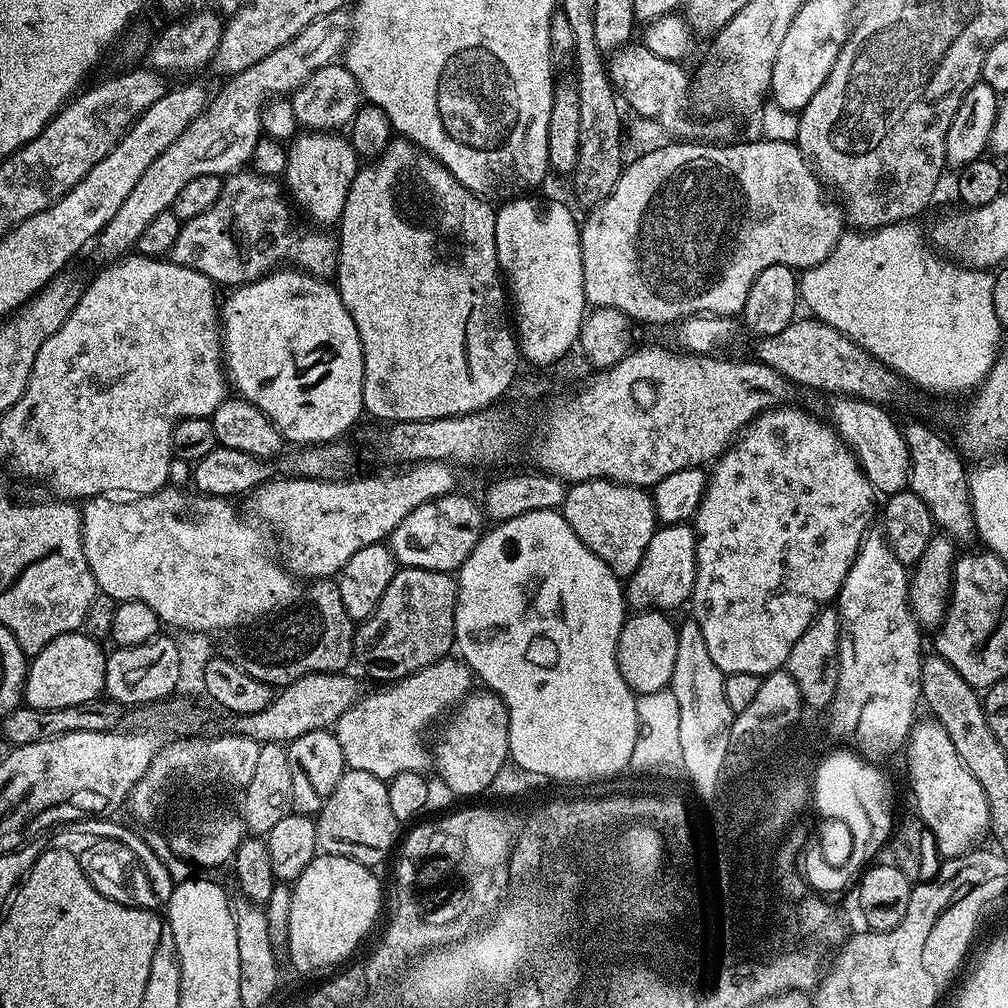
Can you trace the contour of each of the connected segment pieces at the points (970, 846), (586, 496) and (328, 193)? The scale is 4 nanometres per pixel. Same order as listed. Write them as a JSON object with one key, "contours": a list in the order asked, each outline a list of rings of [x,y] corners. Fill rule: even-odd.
{"contours":[[[[920,718],[913,723],[906,745],[908,780],[916,799],[915,811],[931,833],[939,855],[944,858],[960,856],[963,852],[973,851],[983,841],[980,839],[984,832],[986,836],[989,831],[986,794],[978,778],[974,778],[974,774],[966,770],[962,758],[958,758],[958,750],[954,750],[950,734],[946,734],[936,719],[927,719]]],[[[613,480],[573,483],[565,491],[562,511],[566,522],[570,522],[570,530],[621,578],[630,577],[638,570],[638,562],[642,562],[642,554],[646,554],[646,546],[650,546],[650,538],[658,527],[651,495],[633,484],[615,484]]],[[[304,130],[287,145],[287,150],[288,161],[282,180],[291,199],[297,205],[300,203],[317,225],[335,225],[346,206],[346,194],[350,194],[350,182],[354,182],[358,167],[356,151],[347,135],[336,130]]]]}

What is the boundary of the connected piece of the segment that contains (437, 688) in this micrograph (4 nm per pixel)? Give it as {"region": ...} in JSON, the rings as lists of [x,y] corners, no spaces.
{"region":[[[422,668],[407,679],[381,687],[384,688],[381,692],[361,695],[356,704],[336,720],[334,731],[348,768],[366,770],[366,774],[374,774],[387,782],[402,772],[424,772],[427,764],[429,767],[430,752],[424,749],[420,735],[435,716],[449,711],[448,692],[434,673]]]}

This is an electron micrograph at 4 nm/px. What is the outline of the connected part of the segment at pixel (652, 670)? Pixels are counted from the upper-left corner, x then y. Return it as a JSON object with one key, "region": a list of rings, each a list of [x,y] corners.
{"region":[[[658,611],[636,612],[625,619],[622,634],[618,634],[616,661],[618,670],[637,696],[663,692],[669,687],[677,661],[677,625],[668,621],[665,613]]]}

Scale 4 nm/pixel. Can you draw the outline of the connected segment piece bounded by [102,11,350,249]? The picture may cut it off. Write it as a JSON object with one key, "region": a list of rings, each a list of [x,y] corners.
{"region":[[[343,11],[322,14],[322,18],[314,18],[306,30],[302,30],[286,46],[278,46],[274,54],[267,54],[260,62],[239,72],[237,76],[225,79],[224,85],[216,92],[216,97],[205,103],[204,111],[182,130],[182,134],[167,150],[158,154],[154,162],[138,178],[138,186],[130,190],[126,202],[122,202],[118,214],[110,218],[104,227],[103,239],[108,239],[112,248],[131,249],[138,242],[138,234],[146,230],[146,226],[154,218],[154,214],[169,211],[178,198],[182,186],[190,182],[190,178],[198,178],[202,174],[214,174],[221,178],[243,169],[254,154],[254,146],[260,141],[260,109],[266,101],[281,94],[291,94],[322,66],[333,63],[348,47],[350,20]]]}

